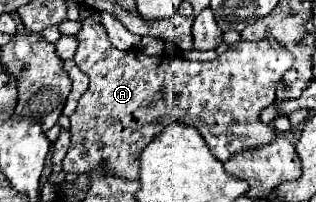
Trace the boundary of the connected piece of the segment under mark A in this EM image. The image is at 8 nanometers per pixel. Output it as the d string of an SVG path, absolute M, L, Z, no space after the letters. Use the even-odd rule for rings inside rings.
M91 17L82 22L82 28L75 35L77 39L77 51L73 61L77 67L91 79L89 89L79 99L79 105L75 113L71 115L71 147L63 159L63 171L65 173L89 173L99 167L99 163L105 161L105 173L125 177L125 179L137 179L137 161L141 155L141 147L149 143L163 127L171 123L183 123L189 127L195 127L203 139L209 145L209 151L219 161L229 161L231 155L249 149L259 147L275 139L275 129L259 121L259 111L269 107L275 101L275 89L277 83L283 79L285 71L293 65L293 55L277 43L277 39L261 39L261 41L237 41L235 45L229 45L225 53L221 53L217 59L207 63L187 61L183 57L169 57L169 55L155 55L149 57L141 53L139 49L121 51L113 47L107 39L107 33L101 31L101 23L97 23Z

